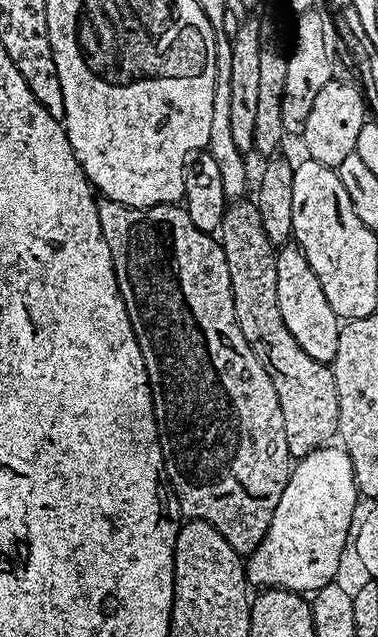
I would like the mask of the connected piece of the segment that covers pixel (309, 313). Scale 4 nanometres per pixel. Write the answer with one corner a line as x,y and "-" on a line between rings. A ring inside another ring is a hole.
296,243
280,246
276,254
275,291
279,295
279,315
283,315
287,331
295,335
295,343
299,343
313,361
331,363
335,359
335,347
339,347
341,325
335,311
331,311
331,303
327,303
327,295
323,295
323,287
319,287
319,275
311,271
307,255

